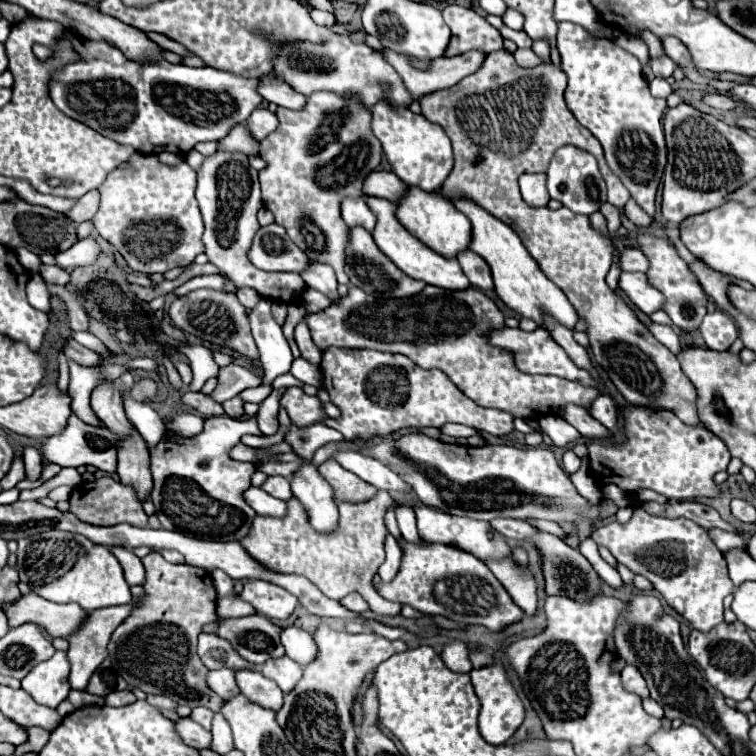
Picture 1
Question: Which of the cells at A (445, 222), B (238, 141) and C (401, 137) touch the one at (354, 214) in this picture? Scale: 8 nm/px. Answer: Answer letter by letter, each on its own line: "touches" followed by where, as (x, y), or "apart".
A: apart
B: apart
C: apart

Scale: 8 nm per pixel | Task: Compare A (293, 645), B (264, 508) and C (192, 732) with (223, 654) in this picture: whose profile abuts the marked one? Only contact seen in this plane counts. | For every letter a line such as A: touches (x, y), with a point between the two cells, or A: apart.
A: apart
B: apart
C: apart

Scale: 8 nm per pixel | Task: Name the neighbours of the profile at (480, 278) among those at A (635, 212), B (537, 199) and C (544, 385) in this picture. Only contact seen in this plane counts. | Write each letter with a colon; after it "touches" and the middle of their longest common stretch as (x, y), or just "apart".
A: apart
B: apart
C: touches (478, 288)

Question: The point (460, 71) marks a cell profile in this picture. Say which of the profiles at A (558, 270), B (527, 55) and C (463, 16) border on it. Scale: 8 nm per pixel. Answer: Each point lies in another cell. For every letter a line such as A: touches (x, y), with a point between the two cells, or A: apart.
A: touches (458, 82)
B: apart
C: touches (466, 52)

